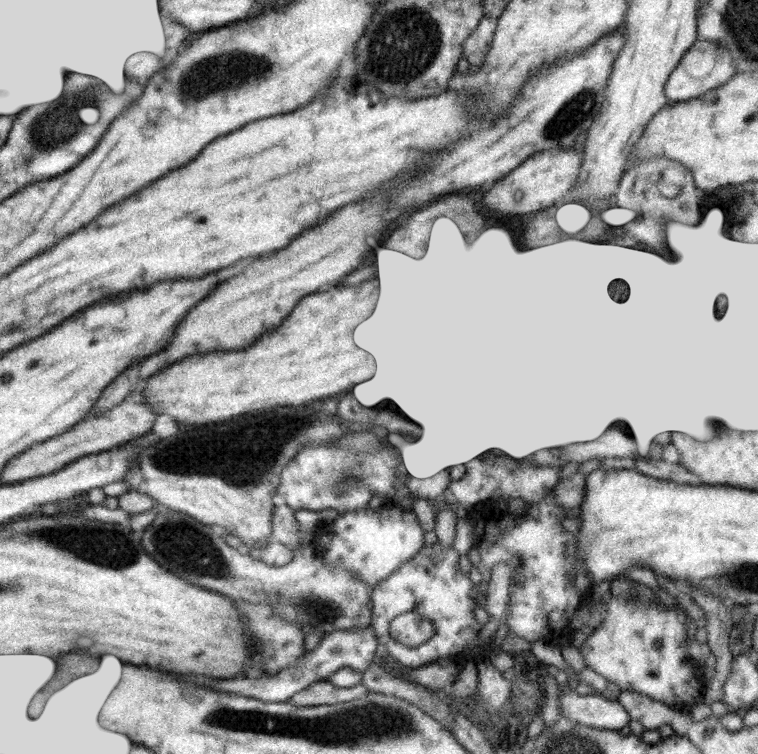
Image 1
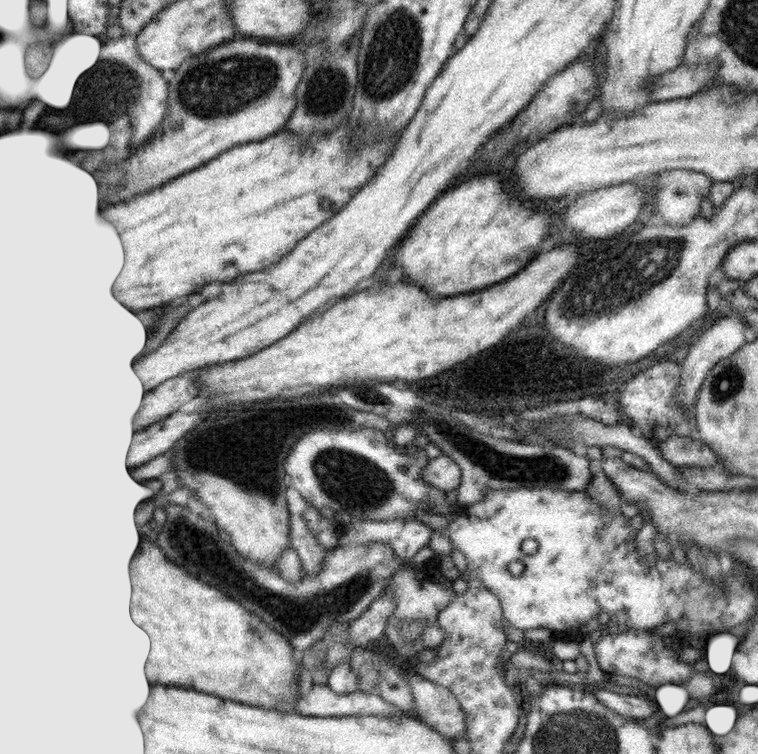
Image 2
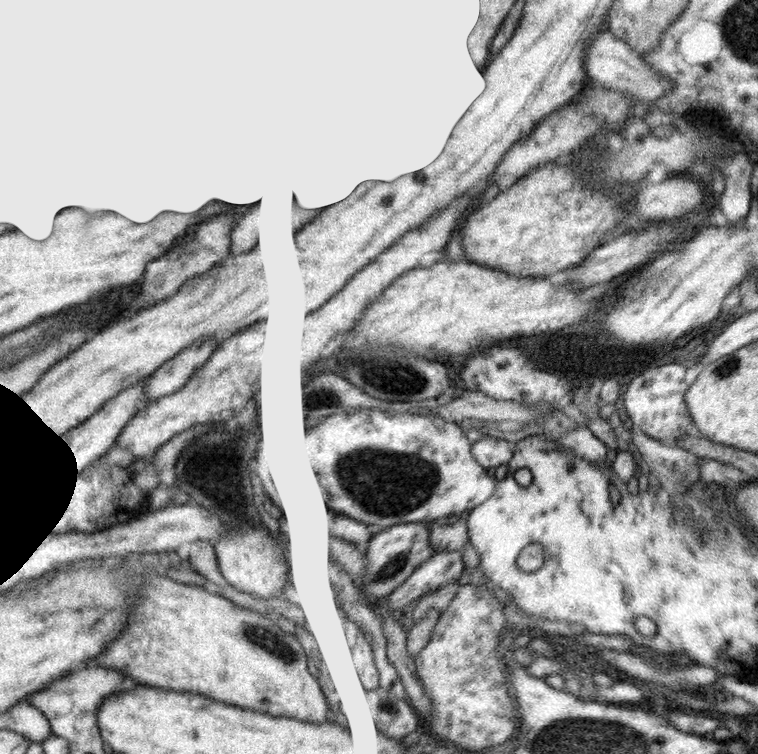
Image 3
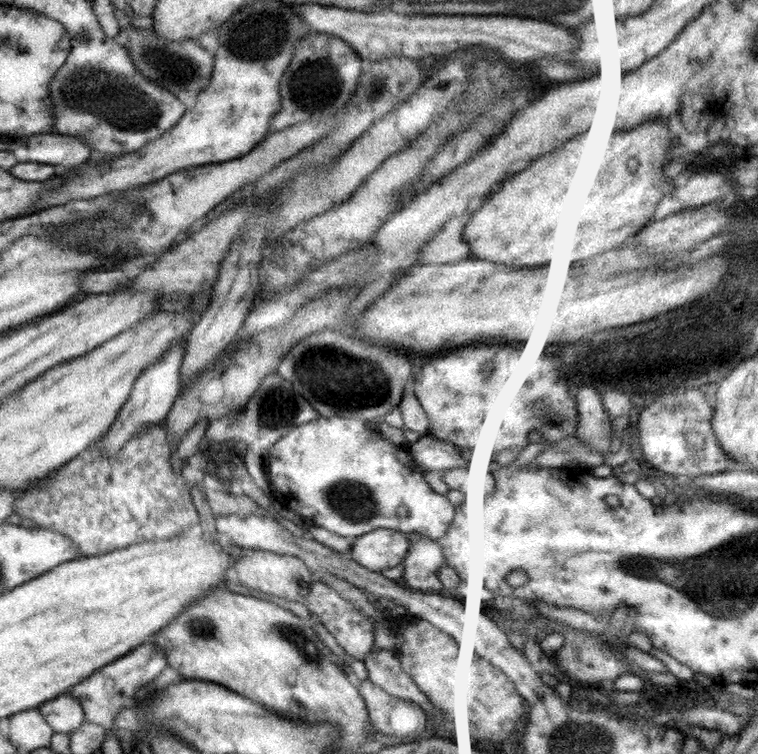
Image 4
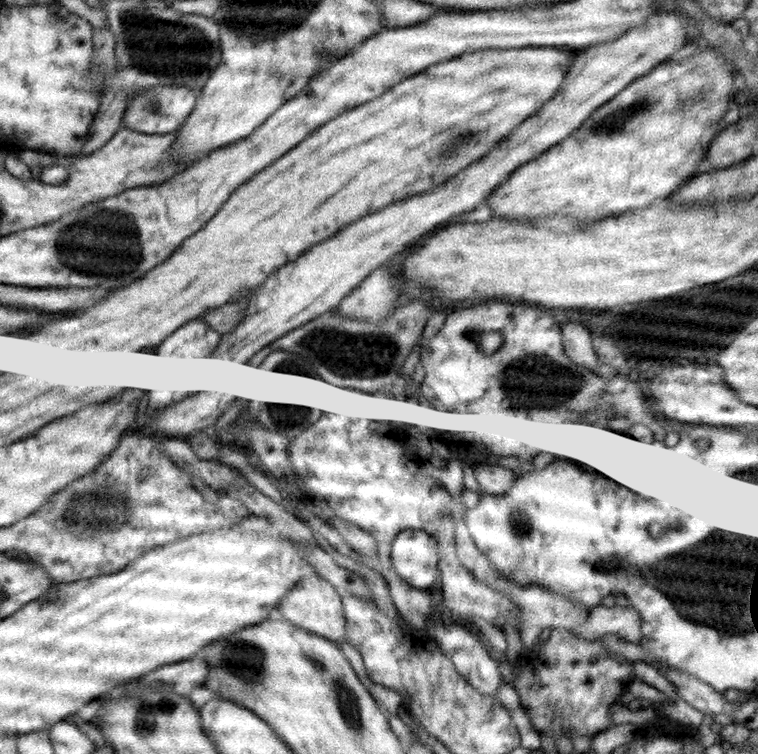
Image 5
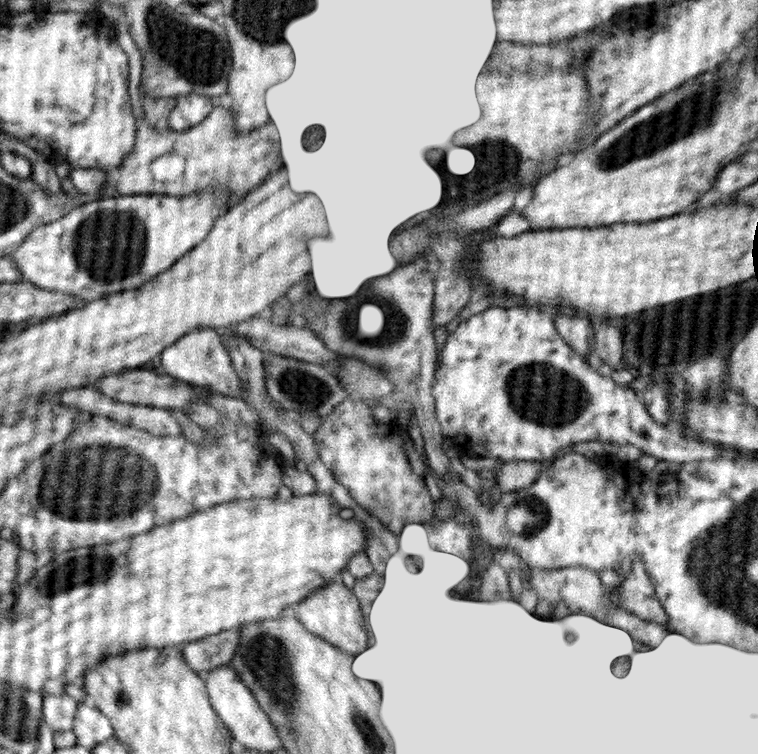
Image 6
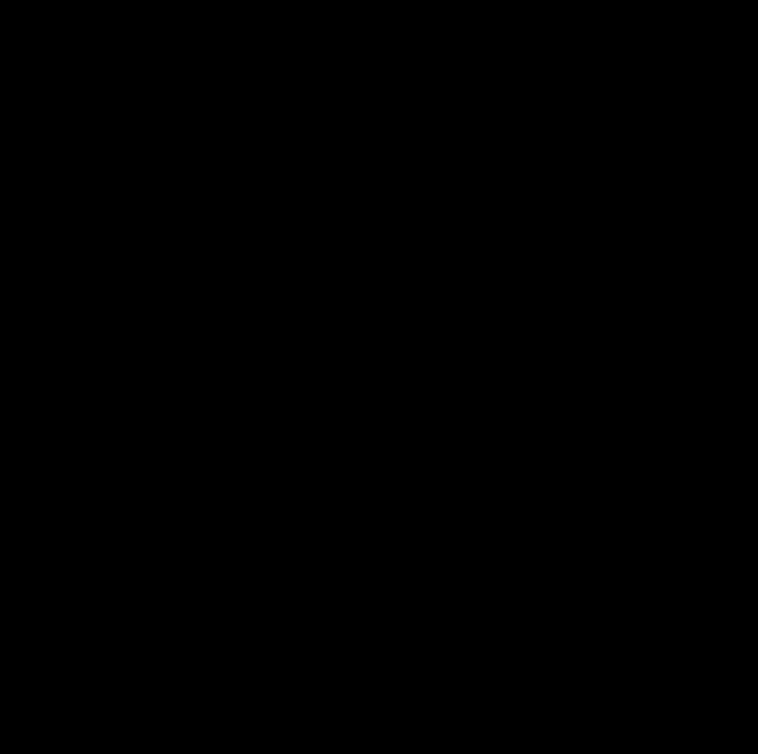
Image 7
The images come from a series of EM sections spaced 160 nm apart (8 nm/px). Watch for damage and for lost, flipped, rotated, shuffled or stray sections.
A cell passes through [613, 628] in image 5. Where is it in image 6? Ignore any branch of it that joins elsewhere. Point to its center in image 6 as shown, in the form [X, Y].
[638, 594]

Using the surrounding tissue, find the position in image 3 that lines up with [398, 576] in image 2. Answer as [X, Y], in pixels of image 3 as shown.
[415, 568]

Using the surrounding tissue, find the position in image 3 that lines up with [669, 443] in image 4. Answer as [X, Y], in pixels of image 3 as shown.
[658, 412]

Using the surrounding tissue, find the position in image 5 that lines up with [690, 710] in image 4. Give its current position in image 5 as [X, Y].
[669, 715]

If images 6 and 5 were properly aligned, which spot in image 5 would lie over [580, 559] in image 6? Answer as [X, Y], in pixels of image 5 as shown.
[571, 574]

